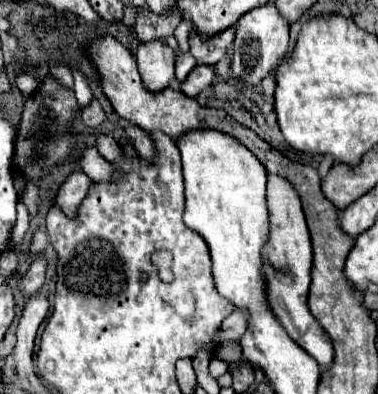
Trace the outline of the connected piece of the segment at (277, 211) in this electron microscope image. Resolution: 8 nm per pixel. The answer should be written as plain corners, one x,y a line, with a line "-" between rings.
268,172
268,206
270,206
270,240
266,244
266,278
268,278
268,298
278,320
286,328
288,336
304,348
322,370
332,366
334,346
320,322
310,314
308,308
308,288
312,270
312,242
308,226
304,220
304,210
296,190
286,178

